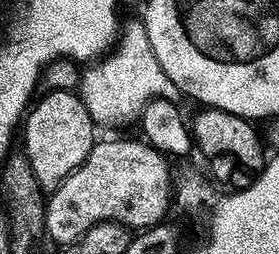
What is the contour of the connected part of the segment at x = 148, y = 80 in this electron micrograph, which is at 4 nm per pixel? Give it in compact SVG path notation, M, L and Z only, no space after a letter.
M144 20L129 21L126 25L124 22L111 52L105 56L93 63L98 65L84 70L79 82L79 92L87 111L98 126L125 125L136 117L140 118L149 102L174 96L171 79L167 79L163 67L159 67L159 59L155 59L155 51L151 47Z

